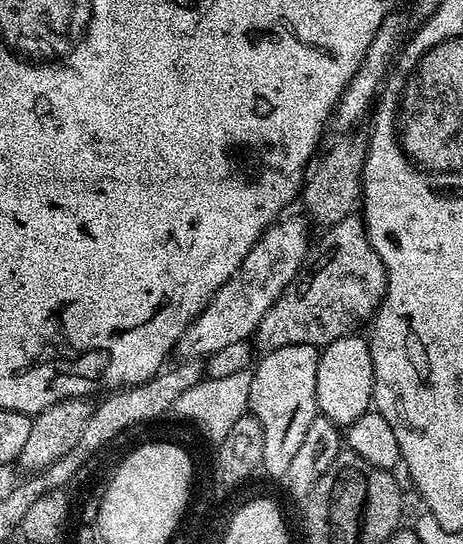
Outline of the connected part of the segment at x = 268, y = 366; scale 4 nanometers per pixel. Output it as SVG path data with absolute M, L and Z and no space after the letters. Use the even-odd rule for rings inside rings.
M286 344L266 353L263 361L254 365L249 386L247 407L250 415L261 422L265 430L265 454L262 471L271 476L286 477L289 462L293 462L305 433L317 415L317 366L320 349L311 344Z

